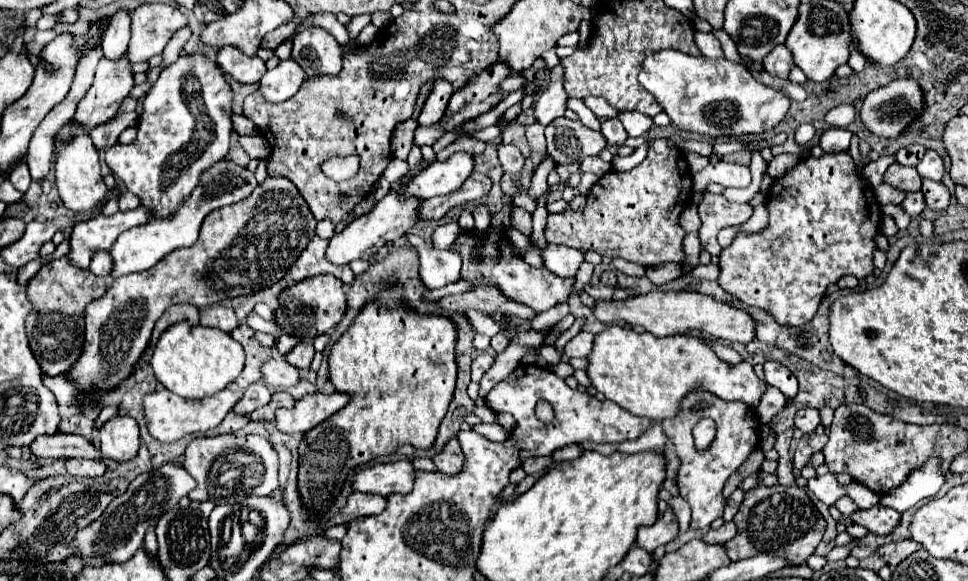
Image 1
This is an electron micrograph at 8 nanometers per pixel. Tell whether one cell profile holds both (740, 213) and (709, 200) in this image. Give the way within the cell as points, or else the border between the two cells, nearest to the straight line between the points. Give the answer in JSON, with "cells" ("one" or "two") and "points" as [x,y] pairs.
{"cells":"one","points":[[723,212],[717,200]]}

